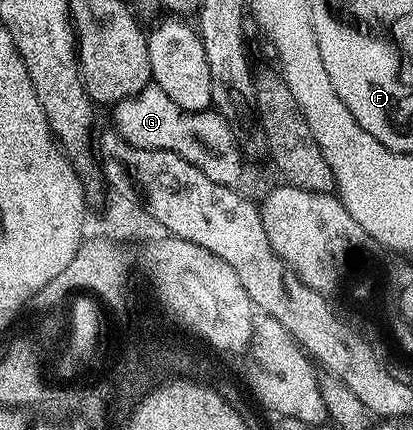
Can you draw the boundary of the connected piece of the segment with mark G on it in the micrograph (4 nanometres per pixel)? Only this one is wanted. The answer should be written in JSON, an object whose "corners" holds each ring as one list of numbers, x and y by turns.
{"corners":[[154,83,146,85,136,97,127,97,113,106,115,122,113,128,126,141,138,149,164,149,176,153,181,159,196,165,209,179,221,183,230,189,242,190,243,185,255,181,255,169,247,165,243,153,239,150,236,130,229,122,214,111,185,111,177,107,165,91]]}

